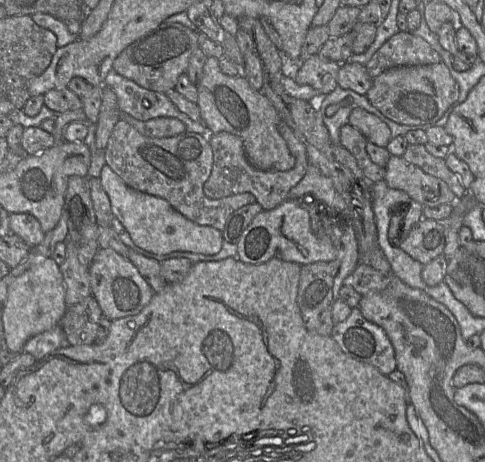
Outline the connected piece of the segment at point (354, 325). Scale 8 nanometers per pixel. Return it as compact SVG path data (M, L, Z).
M352 308L346 320L335 324L330 336L347 356L376 367L383 375L397 368L395 350L386 332L366 320L359 308Z

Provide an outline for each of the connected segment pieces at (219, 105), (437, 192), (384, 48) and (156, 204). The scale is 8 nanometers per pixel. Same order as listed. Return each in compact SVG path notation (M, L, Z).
M207 57L197 89L200 121L213 134L228 132L240 137L247 160L252 166L265 171L294 168L295 157L278 130L282 122L280 114L262 92L252 89L244 75L228 76L221 71L218 59Z
M390 156L385 166L384 181L391 188L405 191L423 206L453 205L458 200L446 182L425 173L401 156Z
M408 32L390 37L365 64L371 78L403 66L420 66L441 62L440 55L423 39Z
M107 165L101 169L99 179L109 197L114 217L121 222L136 246L159 255L175 251L214 255L221 250L224 240L219 230L192 222L163 198L130 188Z

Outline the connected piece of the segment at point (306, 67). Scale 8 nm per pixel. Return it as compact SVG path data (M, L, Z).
M317 54L310 56L297 69L294 81L299 85L311 86L319 94L327 95L338 87L340 65Z

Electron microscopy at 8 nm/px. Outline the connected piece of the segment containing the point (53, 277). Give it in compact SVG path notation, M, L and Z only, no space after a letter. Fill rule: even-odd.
M32 248L27 258L29 268L9 284L2 311L5 342L11 354L23 352L28 339L58 326L67 310L66 287L60 266L51 257L34 253Z

